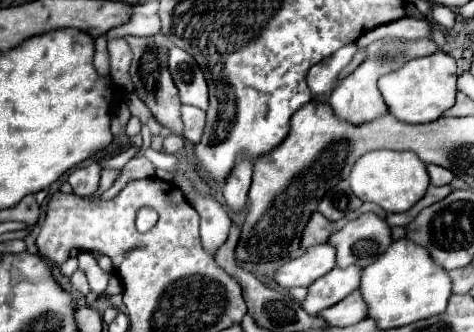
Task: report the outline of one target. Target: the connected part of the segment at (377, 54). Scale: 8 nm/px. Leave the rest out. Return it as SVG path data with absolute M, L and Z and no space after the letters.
M385 39L385 41L377 41L373 45L367 47L367 61L361 63L349 77L345 77L331 93L329 97L329 105L335 113L335 117L339 117L341 121L347 121L351 125L361 125L367 121L373 121L375 117L381 117L387 113L387 105L377 89L377 79L385 73L391 73L395 69L399 69L403 63L407 63L409 59L415 57L425 57L425 55L433 55L437 51L435 41L431 39L421 39L421 41L399 41L399 39Z

